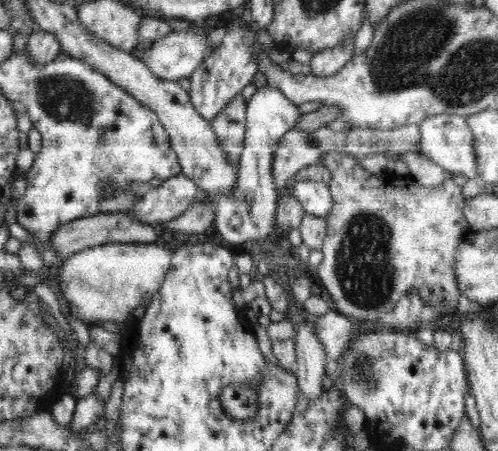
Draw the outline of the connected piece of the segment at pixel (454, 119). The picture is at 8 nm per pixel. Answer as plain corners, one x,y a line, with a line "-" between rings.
440,114
426,118
420,125
421,153
442,166
445,172
463,177
465,180
478,178
476,154
473,151
473,133
464,116

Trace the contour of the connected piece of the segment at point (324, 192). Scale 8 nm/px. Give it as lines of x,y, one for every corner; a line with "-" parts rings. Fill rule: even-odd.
291,181
286,192
294,195
308,215
328,216
332,210
332,193
326,184
313,181

